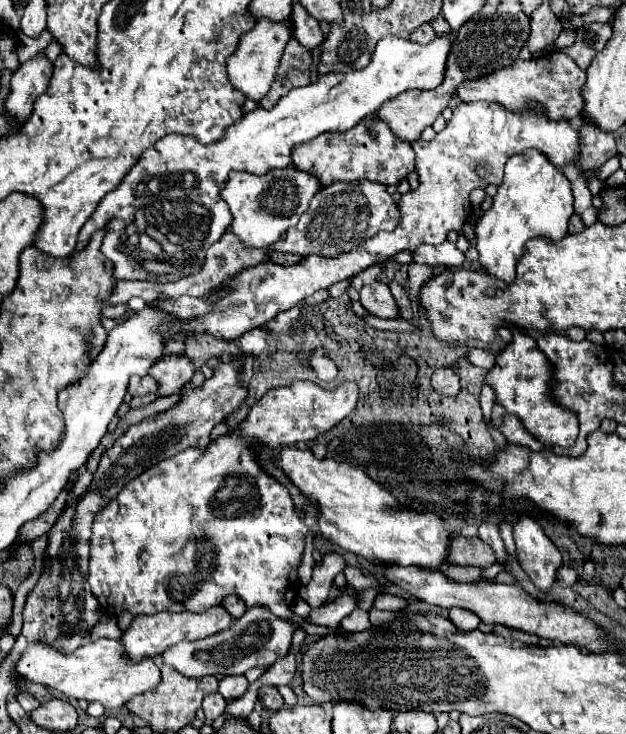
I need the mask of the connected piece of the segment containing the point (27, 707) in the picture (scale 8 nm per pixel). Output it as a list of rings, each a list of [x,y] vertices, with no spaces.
[[[22,691],[22,693],[18,695],[18,703],[22,705],[22,709],[24,709],[26,713],[34,711],[34,709],[40,705],[40,701],[38,701],[32,693],[28,693],[28,691]]]

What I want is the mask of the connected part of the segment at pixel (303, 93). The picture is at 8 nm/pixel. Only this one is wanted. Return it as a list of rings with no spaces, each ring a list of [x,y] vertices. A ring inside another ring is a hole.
[[[448,33],[436,35],[428,45],[418,45],[410,39],[384,37],[376,45],[372,61],[364,69],[350,73],[326,73],[320,75],[316,83],[292,89],[276,103],[274,109],[258,107],[256,111],[246,113],[240,123],[234,123],[226,131],[226,137],[220,143],[200,145],[196,139],[188,139],[184,135],[166,135],[154,147],[144,151],[138,163],[124,177],[124,183],[120,183],[112,195],[102,199],[92,219],[88,219],[80,229],[78,245],[70,257],[88,245],[94,231],[106,227],[100,251],[112,261],[114,279],[118,281],[158,281],[162,277],[162,283],[170,283],[174,281],[174,275],[180,275],[176,279],[182,279],[200,271],[206,249],[216,243],[232,223],[232,213],[220,197],[230,171],[238,169],[252,175],[266,175],[272,169],[288,167],[290,151],[296,143],[306,143],[326,131],[348,131],[358,125],[362,117],[372,115],[386,101],[408,89],[436,89],[444,81],[446,61],[454,39],[456,35]],[[150,179],[158,179],[160,183],[174,181],[174,185],[164,185],[158,193],[150,193],[146,187]],[[138,249],[152,253],[156,265],[168,267],[168,273],[146,271]]]

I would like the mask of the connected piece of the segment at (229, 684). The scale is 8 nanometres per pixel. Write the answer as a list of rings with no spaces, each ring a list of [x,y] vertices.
[[[228,675],[228,677],[222,677],[220,679],[220,685],[218,685],[218,693],[226,699],[226,701],[232,701],[232,699],[238,699],[246,693],[248,689],[248,681],[244,675]]]

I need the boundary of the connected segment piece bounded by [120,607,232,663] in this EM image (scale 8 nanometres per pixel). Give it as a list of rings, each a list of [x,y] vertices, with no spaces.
[[[212,607],[212,609],[202,611],[202,613],[190,613],[190,611],[170,613],[170,611],[164,611],[164,613],[154,613],[154,615],[136,615],[134,621],[130,623],[130,627],[122,633],[120,643],[122,643],[128,659],[132,663],[138,663],[144,657],[162,655],[168,647],[176,645],[182,639],[198,641],[198,639],[216,635],[216,633],[228,629],[230,623],[232,623],[232,617],[228,615],[228,611],[224,611],[224,607]]]

